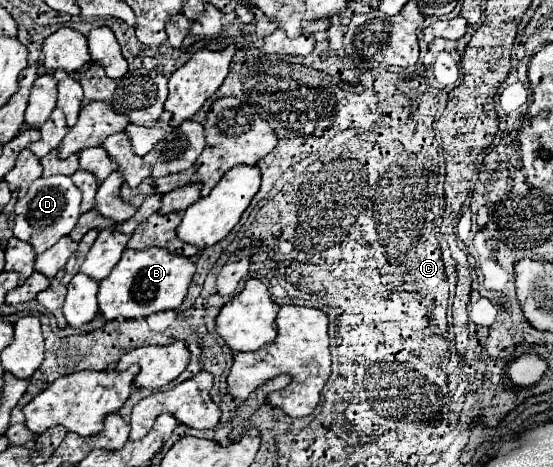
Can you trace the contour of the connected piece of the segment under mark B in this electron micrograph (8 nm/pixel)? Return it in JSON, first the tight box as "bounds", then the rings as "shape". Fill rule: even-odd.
{"bounds":[98,248,196,320],"shape":[[[164,248],[150,250],[124,250],[120,262],[114,266],[108,278],[100,282],[98,290],[98,306],[106,320],[116,318],[148,318],[154,312],[174,310],[182,304],[188,284],[192,282],[196,266],[190,258],[170,254]]]}

